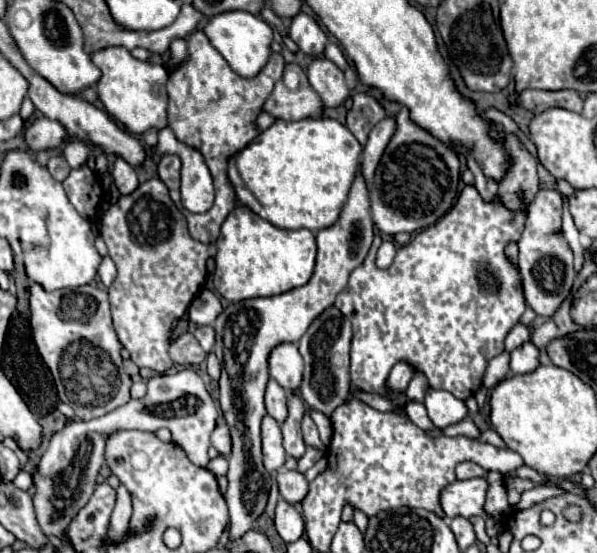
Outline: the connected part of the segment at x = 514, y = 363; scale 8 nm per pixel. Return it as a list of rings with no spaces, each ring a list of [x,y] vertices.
[[[527,342],[521,348],[511,352],[511,372],[513,374],[527,374],[539,366],[539,350],[535,344]]]

